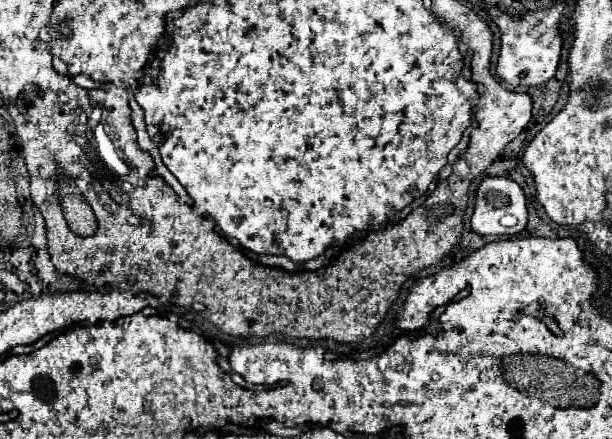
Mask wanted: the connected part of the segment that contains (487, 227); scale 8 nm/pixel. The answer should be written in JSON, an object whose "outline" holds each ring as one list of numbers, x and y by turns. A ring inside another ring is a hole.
{"outline":[[485,176,477,188,475,208,471,216,471,230,477,234,485,234,485,236,487,234,511,236,511,234,521,232,525,224,527,224,527,202,525,202,525,194,519,188,519,184,503,176]]}

